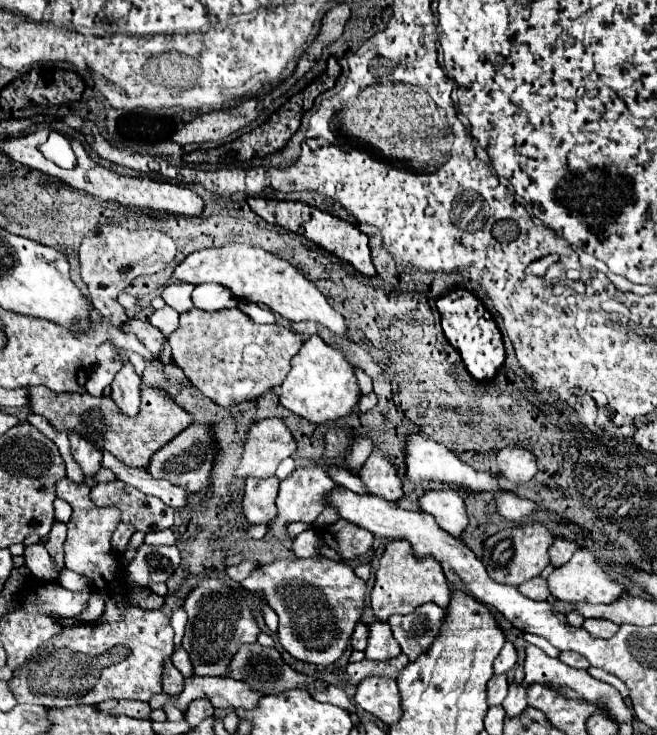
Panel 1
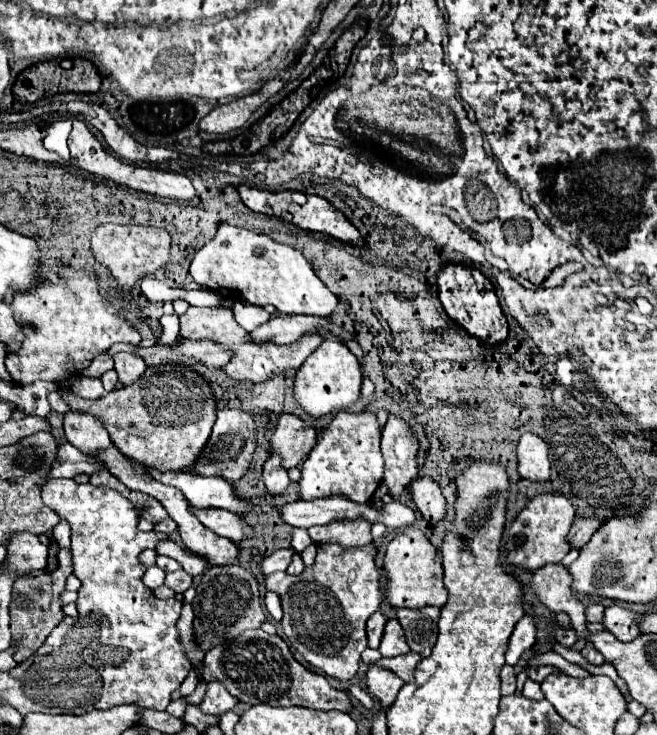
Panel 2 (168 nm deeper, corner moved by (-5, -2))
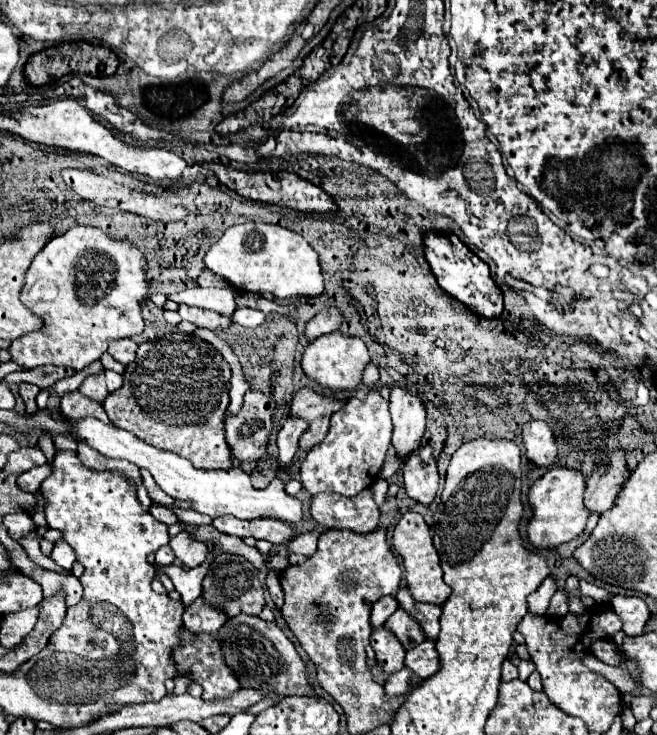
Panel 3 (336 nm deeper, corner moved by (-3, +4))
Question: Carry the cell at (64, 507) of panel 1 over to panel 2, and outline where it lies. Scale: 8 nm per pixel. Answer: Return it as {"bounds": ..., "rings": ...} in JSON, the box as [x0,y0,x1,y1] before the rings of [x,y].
{"bounds":[52,521,70,547],"rings":[[[60,521],[54,527],[52,535],[54,535],[54,541],[56,541],[58,547],[70,547],[70,527],[68,527],[66,521]]]}

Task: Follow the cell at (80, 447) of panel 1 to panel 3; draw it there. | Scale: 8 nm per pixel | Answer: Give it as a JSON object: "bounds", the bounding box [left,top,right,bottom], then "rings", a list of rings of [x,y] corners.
{"bounds":[60,391,110,425],"rings":[[[74,391],[74,393],[64,395],[60,409],[62,409],[64,419],[70,421],[72,425],[76,425],[76,423],[78,423],[80,419],[84,419],[84,417],[96,417],[96,419],[100,419],[102,423],[110,423],[106,411],[102,409],[102,403],[84,397],[80,391]]]}

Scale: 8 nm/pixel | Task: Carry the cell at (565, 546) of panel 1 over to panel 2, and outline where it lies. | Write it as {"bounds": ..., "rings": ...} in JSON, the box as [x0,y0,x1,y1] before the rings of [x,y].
{"bounds":[568,515,602,547],"rings":[[[596,515],[576,517],[576,521],[574,521],[572,529],[570,529],[570,535],[568,535],[570,545],[572,545],[572,547],[584,547],[600,525],[602,525],[602,519],[596,517]]]}

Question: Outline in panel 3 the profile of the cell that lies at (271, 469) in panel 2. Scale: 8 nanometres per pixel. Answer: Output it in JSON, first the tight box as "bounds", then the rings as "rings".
{"bounds":[276,419,308,469],"rings":[[[286,419],[284,427],[280,429],[278,439],[276,439],[276,443],[278,443],[278,467],[280,469],[286,469],[290,465],[290,461],[296,453],[296,441],[300,439],[300,435],[306,427],[308,425],[300,419]]]}

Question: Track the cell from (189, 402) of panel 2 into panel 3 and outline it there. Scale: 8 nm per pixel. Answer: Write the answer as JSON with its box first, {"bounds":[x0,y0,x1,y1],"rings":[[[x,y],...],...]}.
{"bounds":[104,333,232,469],"rings":[[[168,333],[158,341],[142,343],[136,351],[136,361],[128,365],[124,373],[124,385],[104,399],[104,411],[108,413],[112,425],[134,433],[138,439],[152,447],[174,451],[176,455],[188,459],[196,469],[228,469],[232,467],[230,449],[224,441],[224,413],[228,409],[228,389],[230,389],[230,365],[224,361],[222,353],[200,337],[188,333]]]}

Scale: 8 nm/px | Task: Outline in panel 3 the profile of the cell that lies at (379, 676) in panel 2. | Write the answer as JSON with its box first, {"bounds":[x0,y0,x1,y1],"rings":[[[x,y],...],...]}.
{"bounds":[370,627,404,677],"rings":[[[384,627],[372,631],[370,645],[376,651],[376,661],[384,673],[384,677],[390,677],[392,673],[398,673],[404,667],[404,647],[396,643],[396,637],[386,633]]]}

